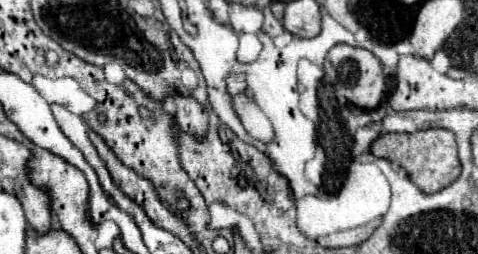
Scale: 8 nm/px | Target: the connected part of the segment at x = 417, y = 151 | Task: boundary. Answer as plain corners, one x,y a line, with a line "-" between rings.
440,127
420,129
416,133
384,133
372,143
370,153
374,157
388,159
388,161
400,165
402,169
406,169
410,179
424,193
436,193
442,187
448,187
460,175
460,161
458,161
458,153
456,153
454,133
448,129
440,129

